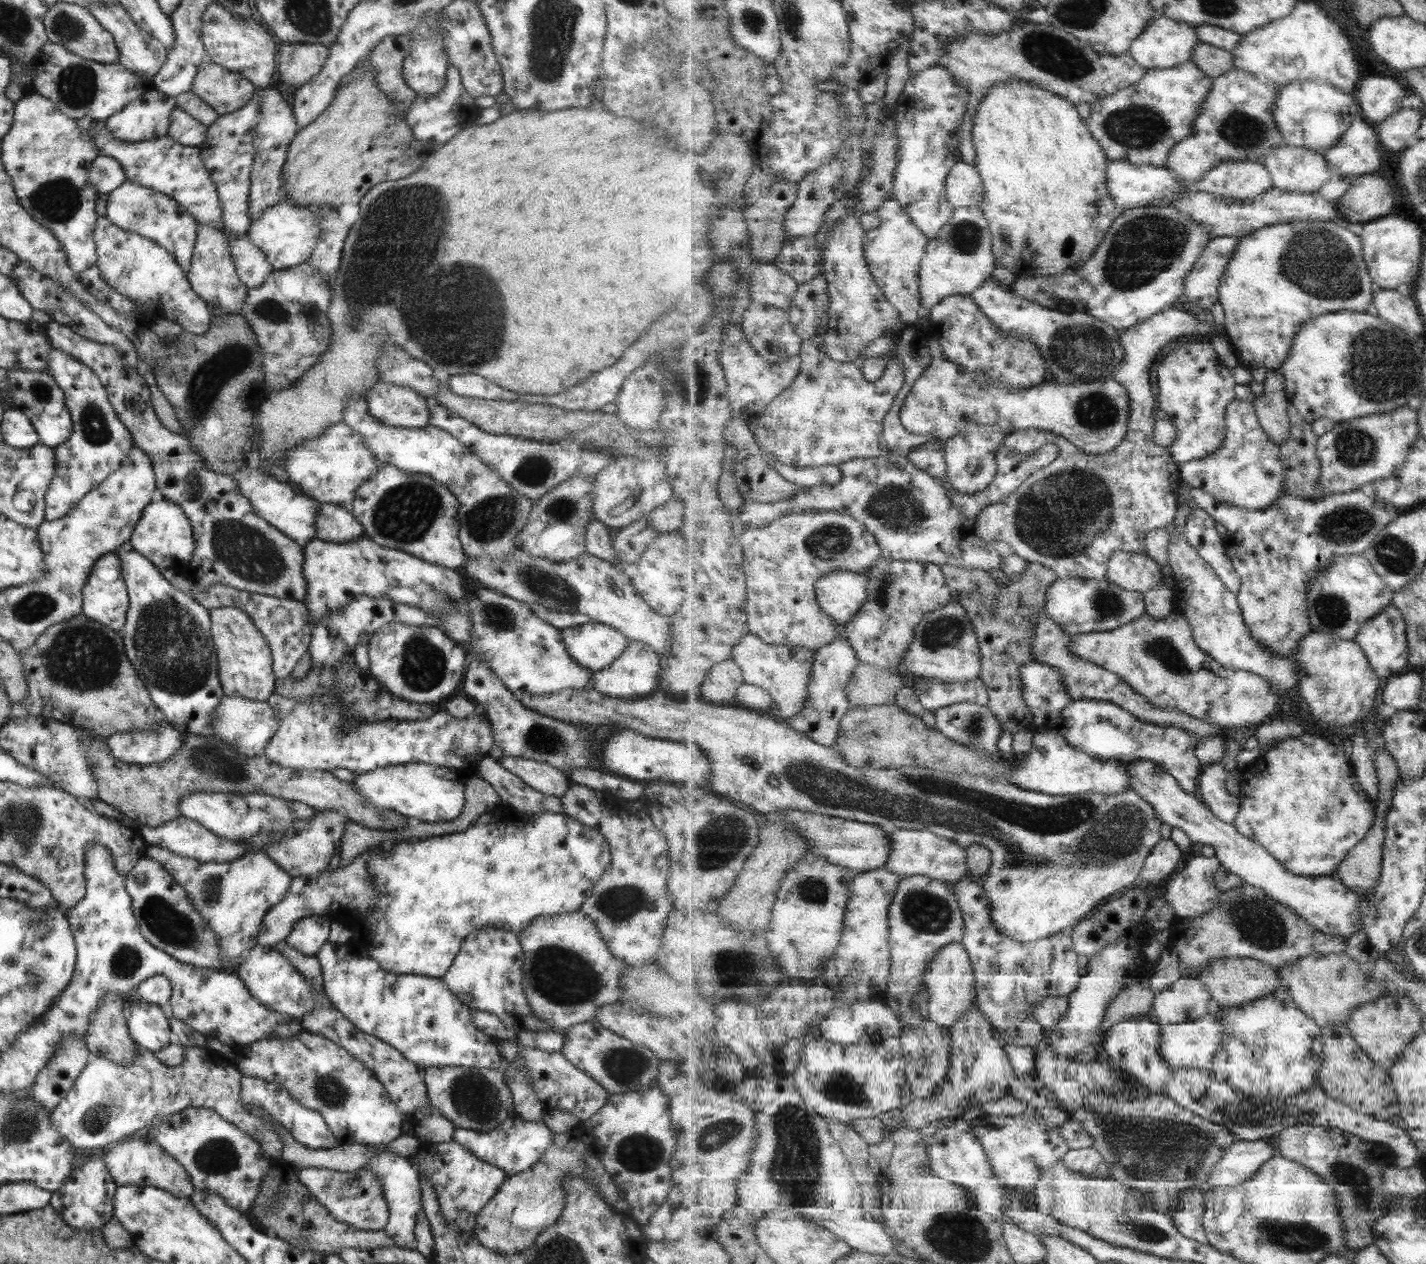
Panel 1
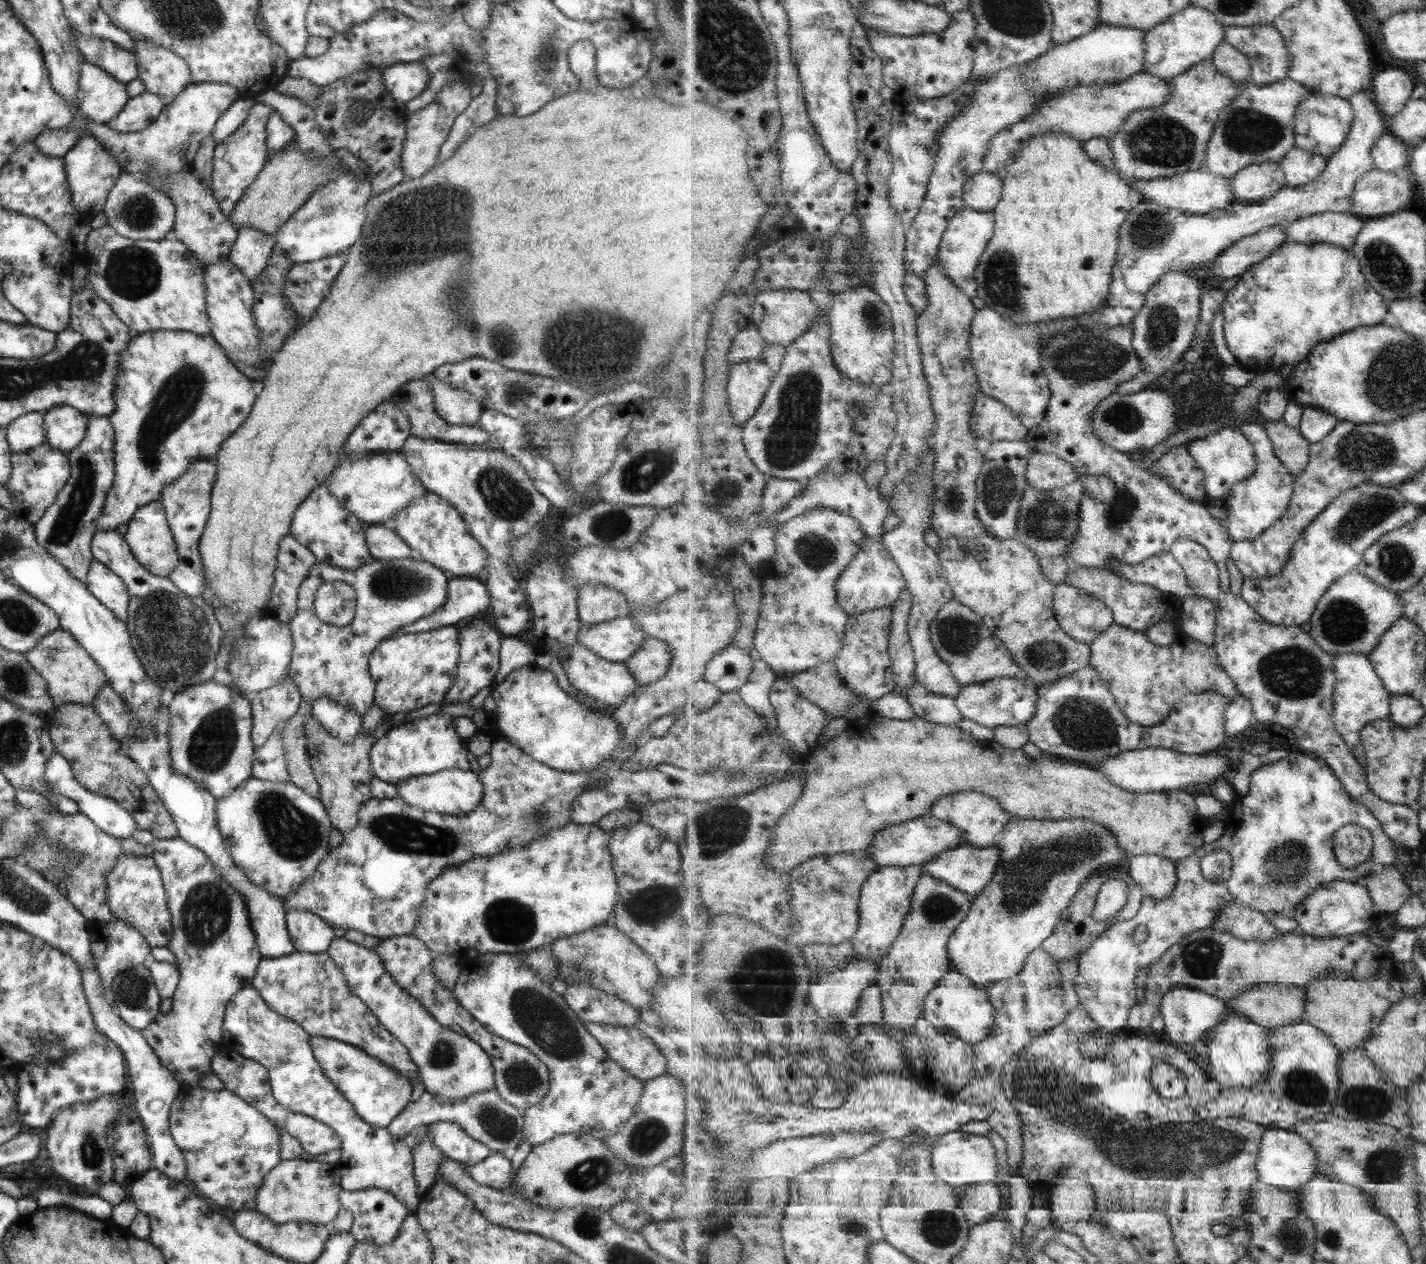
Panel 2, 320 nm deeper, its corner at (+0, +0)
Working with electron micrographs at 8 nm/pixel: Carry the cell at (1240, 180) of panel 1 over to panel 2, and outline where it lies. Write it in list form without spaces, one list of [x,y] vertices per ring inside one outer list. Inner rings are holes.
[[[1275,161],[1246,166],[1230,180],[1233,194],[1241,203],[1260,202],[1287,186],[1284,170]]]

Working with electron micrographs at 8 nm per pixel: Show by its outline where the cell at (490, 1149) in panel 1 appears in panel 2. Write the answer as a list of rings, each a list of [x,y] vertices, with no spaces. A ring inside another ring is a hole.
[[[434,1122],[426,1126],[430,1143],[447,1159],[473,1166],[481,1162],[490,1150],[473,1140],[459,1125],[450,1122]]]

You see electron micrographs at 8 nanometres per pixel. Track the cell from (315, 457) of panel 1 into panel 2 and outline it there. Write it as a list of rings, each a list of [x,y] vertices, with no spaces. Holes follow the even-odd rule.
[[[400,452],[353,459],[341,455],[339,468],[327,488],[347,512],[366,525],[389,524],[404,506],[427,491]]]

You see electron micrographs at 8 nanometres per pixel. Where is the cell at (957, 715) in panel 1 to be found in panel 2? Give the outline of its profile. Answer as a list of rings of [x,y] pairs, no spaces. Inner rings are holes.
[[[918,679],[908,691],[901,692],[895,688],[893,692],[904,696],[915,709],[916,716],[919,718],[949,726],[956,726],[958,722],[965,719],[965,716],[961,715],[961,711],[957,708],[954,697],[935,694],[933,691],[927,690]]]

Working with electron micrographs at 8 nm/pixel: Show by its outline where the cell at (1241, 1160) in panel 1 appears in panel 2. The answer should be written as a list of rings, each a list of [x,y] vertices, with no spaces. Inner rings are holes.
[[[1274,1127],[1265,1131],[1256,1167],[1261,1181],[1297,1193],[1302,1186],[1309,1184],[1316,1177],[1316,1173],[1319,1173],[1317,1162],[1316,1150],[1307,1139],[1294,1130]]]

